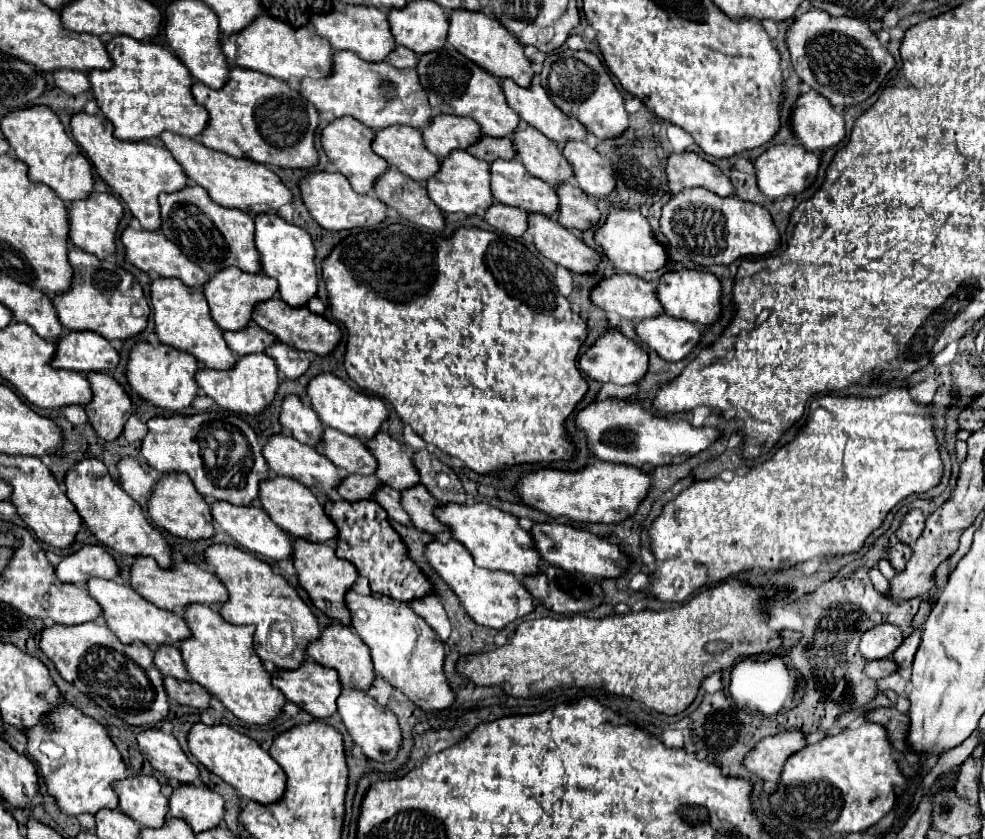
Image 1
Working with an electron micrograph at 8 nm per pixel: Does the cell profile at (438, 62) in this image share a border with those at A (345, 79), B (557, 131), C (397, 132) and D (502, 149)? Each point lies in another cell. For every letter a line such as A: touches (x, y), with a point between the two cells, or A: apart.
A: touches (424, 91)
B: touches (509, 104)
C: apart
D: touches (497, 137)

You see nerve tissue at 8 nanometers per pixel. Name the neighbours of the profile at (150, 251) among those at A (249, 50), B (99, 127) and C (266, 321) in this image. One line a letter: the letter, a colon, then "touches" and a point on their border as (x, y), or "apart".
A: apart
B: touches (150, 230)
C: apart

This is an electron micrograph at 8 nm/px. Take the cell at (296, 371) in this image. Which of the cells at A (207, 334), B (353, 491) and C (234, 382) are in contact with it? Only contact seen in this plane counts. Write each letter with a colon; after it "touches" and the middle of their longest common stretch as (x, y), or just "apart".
A: apart
B: apart
C: touches (275, 363)

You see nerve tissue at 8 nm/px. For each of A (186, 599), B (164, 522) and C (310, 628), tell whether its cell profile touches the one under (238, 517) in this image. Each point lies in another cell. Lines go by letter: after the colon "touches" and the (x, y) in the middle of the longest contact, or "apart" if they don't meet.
A: apart
B: touches (212, 516)
C: touches (251, 552)

